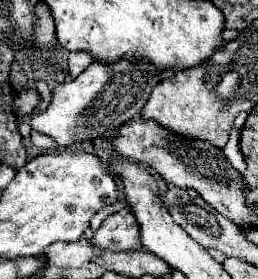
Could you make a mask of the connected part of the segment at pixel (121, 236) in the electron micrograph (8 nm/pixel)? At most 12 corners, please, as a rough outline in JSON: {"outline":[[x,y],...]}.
{"outline":[[128,207],[104,219],[92,243],[140,249],[140,225]]}

